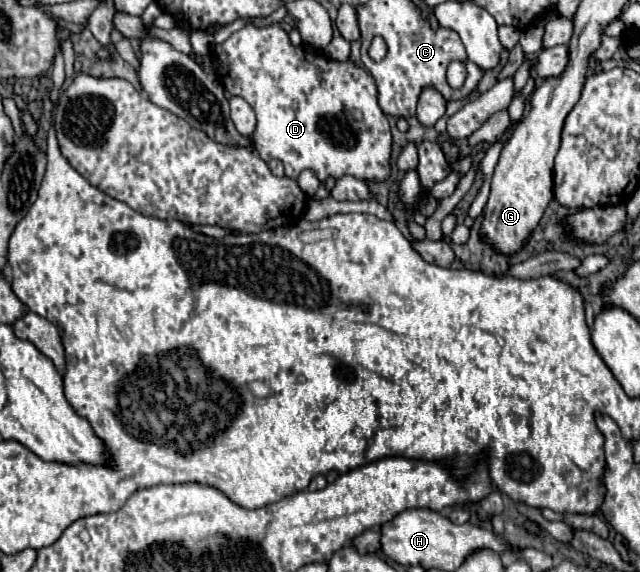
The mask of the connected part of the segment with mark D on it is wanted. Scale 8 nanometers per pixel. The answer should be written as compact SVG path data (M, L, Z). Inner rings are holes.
M246 25L232 33L224 43L214 45L216 75L220 77L226 91L238 95L250 103L256 113L256 131L252 143L256 153L264 159L278 159L284 165L286 177L298 179L304 169L312 169L324 183L328 177L340 179L352 175L362 181L386 181L390 177L390 155L392 155L392 133L386 115L378 105L376 81L366 69L358 67L352 59L334 61L310 45L294 47L288 33L280 25ZM240 61L248 61L240 69ZM306 61L306 69L296 65Z

